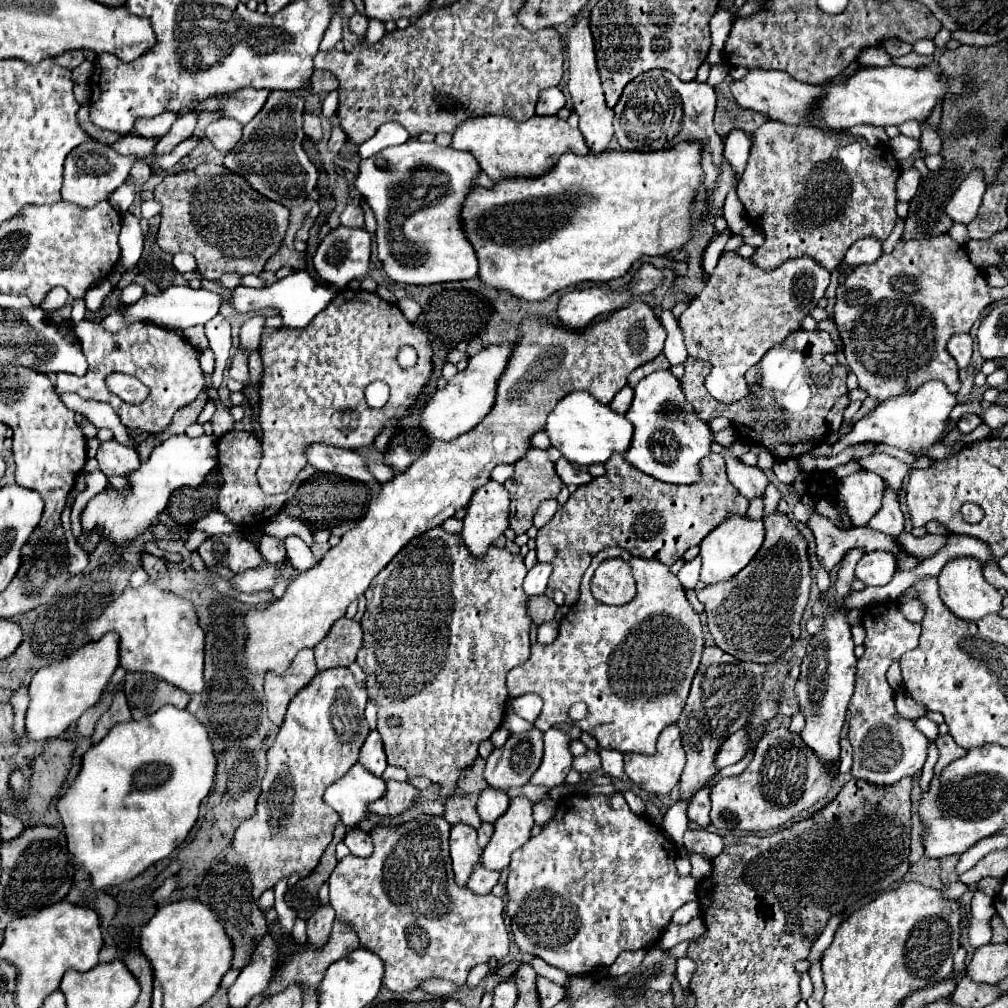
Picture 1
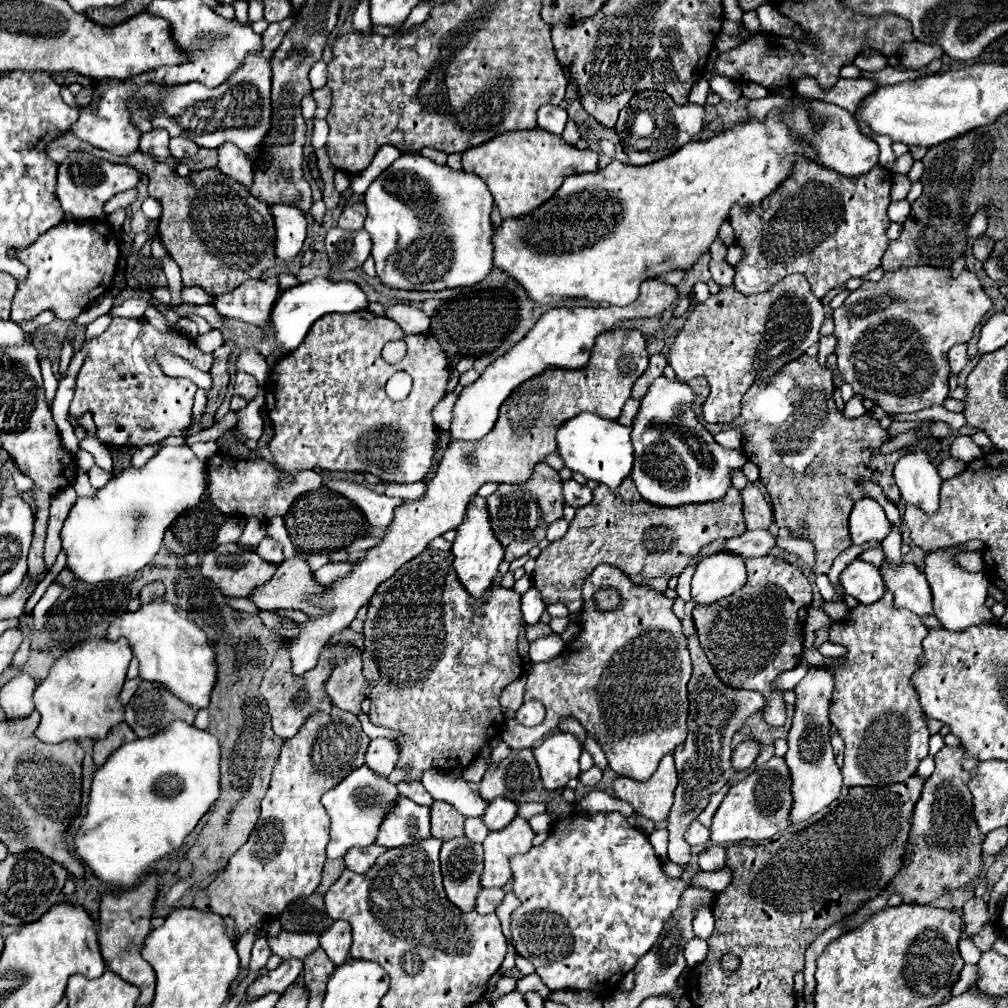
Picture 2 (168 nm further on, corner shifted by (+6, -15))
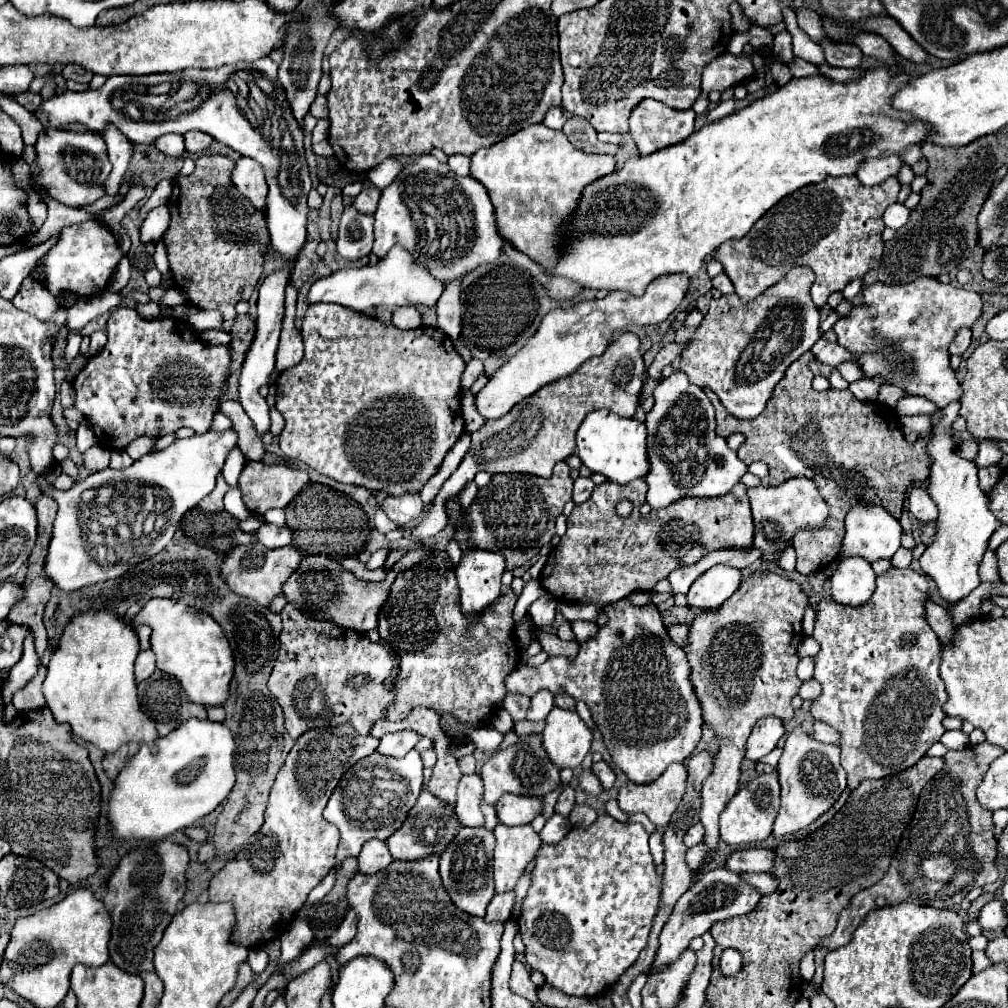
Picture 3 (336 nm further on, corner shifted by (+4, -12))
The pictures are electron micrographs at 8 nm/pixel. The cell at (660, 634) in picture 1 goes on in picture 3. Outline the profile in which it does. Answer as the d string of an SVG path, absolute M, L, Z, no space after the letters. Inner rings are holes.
M624 599L616 601L614 605L606 605L606 615L608 623L600 627L598 637L580 643L580 653L574 661L568 657L550 657L538 667L518 665L504 683L508 693L536 695L540 689L550 689L552 693L564 689L570 697L586 701L614 763L632 783L646 785L656 781L670 763L682 763L696 751L704 725L702 709L690 685L690 665L686 661L686 653L670 641L662 617L654 605L634 607Z

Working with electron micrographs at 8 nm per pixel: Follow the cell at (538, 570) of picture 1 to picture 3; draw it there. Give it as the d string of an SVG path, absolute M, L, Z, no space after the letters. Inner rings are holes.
M546 593L538 601L534 601L530 605L530 615L532 615L536 627L552 625L554 623L554 615L556 615L556 599L554 599L554 595Z

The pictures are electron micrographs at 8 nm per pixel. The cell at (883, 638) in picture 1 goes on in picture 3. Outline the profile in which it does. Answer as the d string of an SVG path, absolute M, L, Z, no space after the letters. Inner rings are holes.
M892 567L876 579L876 591L864 605L844 607L826 597L816 607L812 637L820 643L820 651L814 657L814 679L822 685L822 695L814 701L810 713L840 733L838 747L842 751L842 767L848 773L848 789L856 789L864 779L882 779L912 767L946 731L942 727L946 689L938 671L942 645L926 621L926 599L928 579L924 575Z

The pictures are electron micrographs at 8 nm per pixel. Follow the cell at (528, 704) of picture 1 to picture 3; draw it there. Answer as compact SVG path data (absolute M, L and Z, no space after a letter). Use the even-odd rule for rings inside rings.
M542 689L542 691L538 691L532 697L532 705L528 709L526 719L530 719L530 721L544 721L546 715L552 711L552 707L554 707L554 693L548 691L548 689Z

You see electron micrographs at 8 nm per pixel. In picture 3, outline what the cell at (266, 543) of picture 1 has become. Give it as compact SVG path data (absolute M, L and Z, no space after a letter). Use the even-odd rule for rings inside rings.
M264 523L256 531L256 535L258 535L258 541L262 541L268 549L286 547L292 541L292 531L286 525L284 527L278 527L278 525L272 525L272 523Z

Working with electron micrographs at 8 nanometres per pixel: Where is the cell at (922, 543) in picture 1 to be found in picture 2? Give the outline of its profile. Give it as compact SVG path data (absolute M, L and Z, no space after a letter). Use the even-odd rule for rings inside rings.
M960 552L954 556L956 564L960 564L962 568L966 568L968 572L980 572L984 568L984 560L982 560L982 552Z

